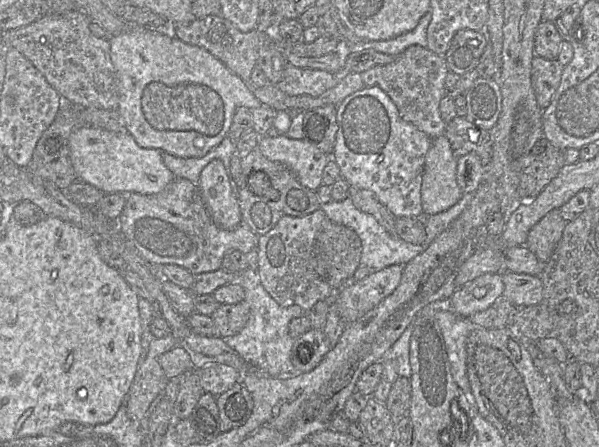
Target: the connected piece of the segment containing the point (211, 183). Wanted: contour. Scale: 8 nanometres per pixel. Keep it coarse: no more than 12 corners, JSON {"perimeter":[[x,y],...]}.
{"perimeter":[[221,160],[203,168],[198,186],[221,229],[241,223],[240,207]]}

